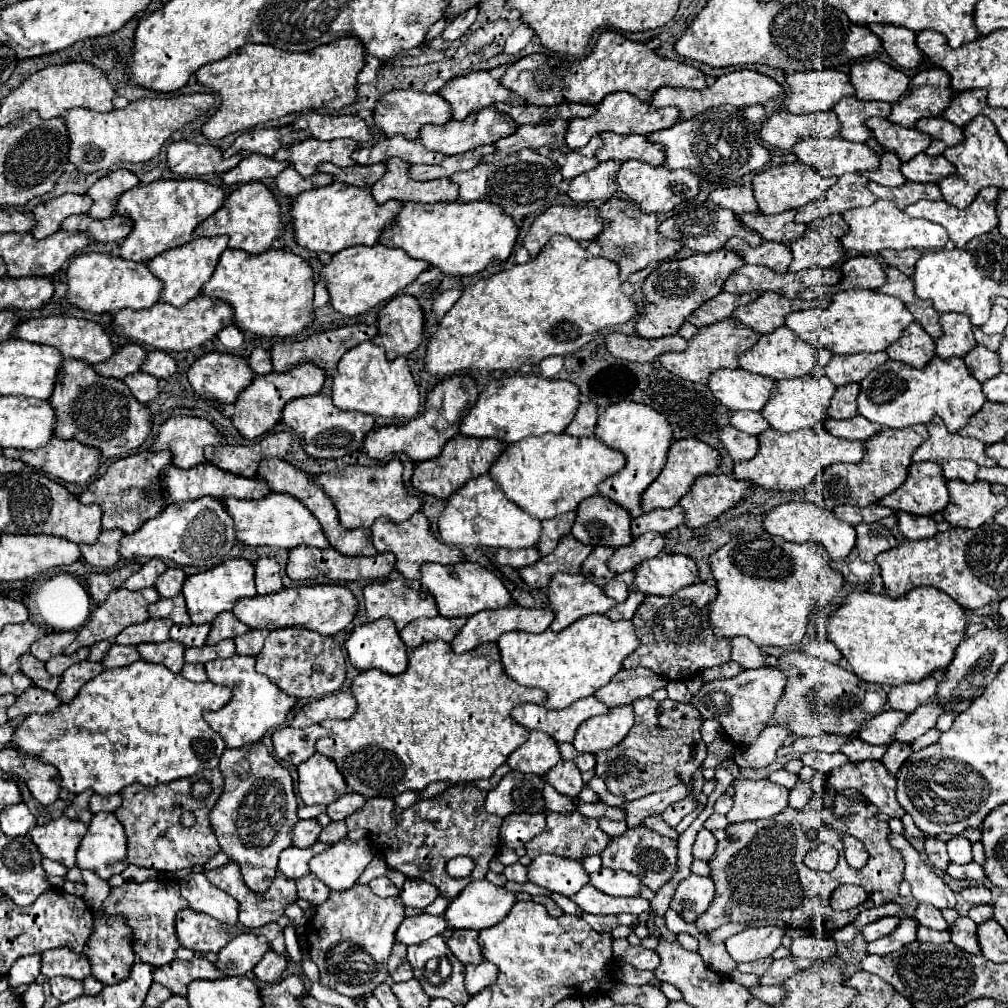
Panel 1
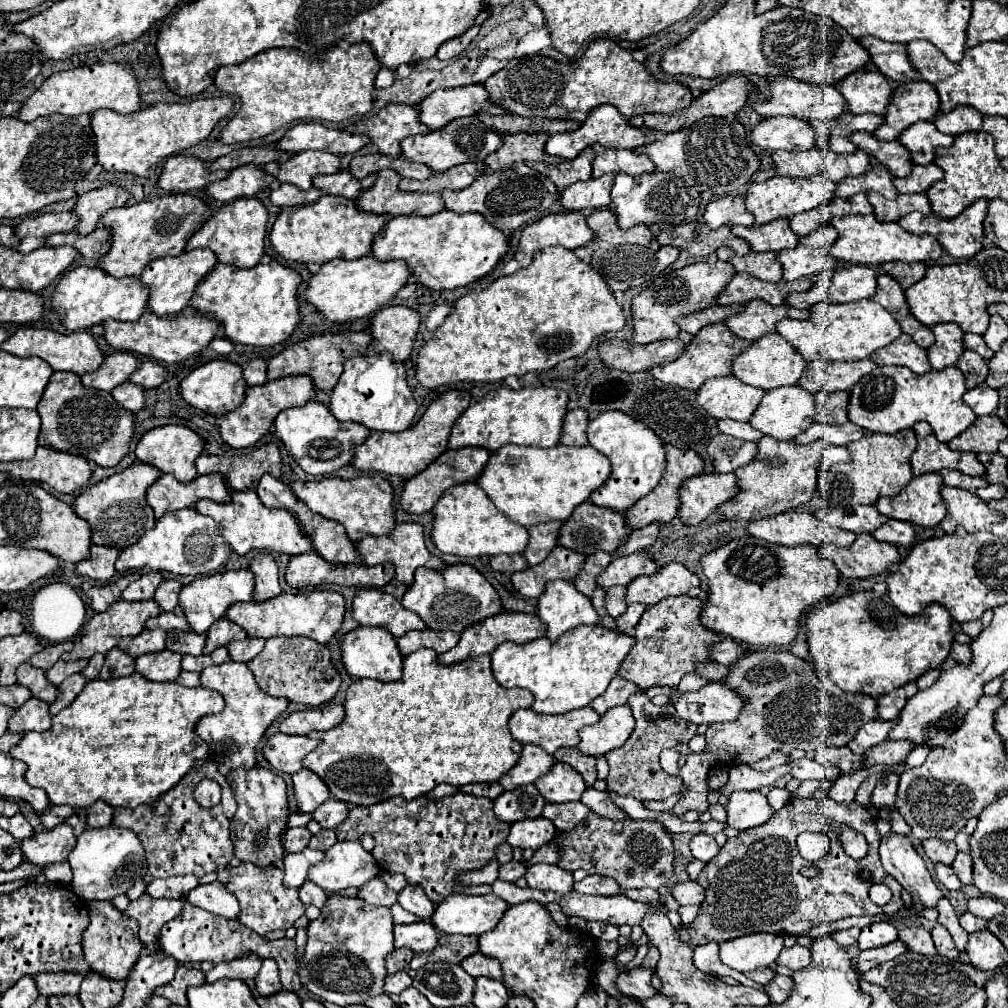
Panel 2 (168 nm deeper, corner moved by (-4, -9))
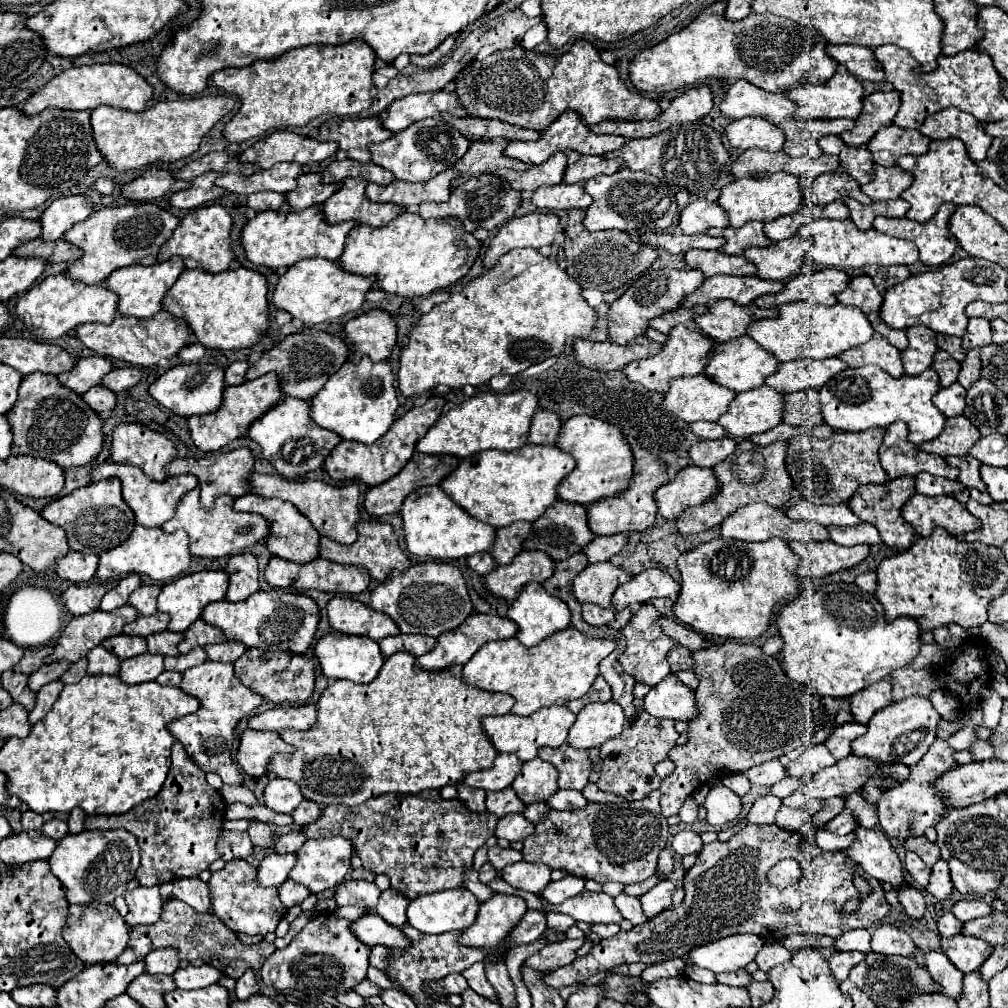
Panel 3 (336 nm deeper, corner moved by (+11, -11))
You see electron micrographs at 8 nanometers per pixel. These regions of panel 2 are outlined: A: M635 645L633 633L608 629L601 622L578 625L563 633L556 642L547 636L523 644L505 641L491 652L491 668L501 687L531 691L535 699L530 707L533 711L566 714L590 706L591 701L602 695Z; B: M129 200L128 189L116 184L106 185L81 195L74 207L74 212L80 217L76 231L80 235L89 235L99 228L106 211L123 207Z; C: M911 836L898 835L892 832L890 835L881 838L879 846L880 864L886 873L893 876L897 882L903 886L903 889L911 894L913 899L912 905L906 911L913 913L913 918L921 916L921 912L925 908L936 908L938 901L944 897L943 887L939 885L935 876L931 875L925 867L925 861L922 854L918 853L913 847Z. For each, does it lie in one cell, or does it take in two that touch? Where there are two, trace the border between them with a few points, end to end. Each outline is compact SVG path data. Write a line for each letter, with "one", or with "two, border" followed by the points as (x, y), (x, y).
A: one
B: one
C: one

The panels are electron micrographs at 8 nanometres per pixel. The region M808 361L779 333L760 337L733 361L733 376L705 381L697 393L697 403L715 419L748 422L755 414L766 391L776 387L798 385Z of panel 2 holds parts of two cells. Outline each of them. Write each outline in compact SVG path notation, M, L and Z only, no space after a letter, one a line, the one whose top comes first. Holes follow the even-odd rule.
M776 332L752 342L752 345L733 361L732 371L739 381L769 391L776 387L798 385L807 365L808 361L805 361L787 339Z
M730 376L708 379L696 393L698 405L715 419L748 422L765 392Z

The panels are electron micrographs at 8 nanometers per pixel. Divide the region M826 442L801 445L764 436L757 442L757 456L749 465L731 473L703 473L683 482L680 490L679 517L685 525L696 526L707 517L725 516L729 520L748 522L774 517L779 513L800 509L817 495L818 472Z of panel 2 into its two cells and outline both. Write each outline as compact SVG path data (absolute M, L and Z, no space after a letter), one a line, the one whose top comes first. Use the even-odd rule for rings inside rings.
M764 436L757 442L757 456L749 465L734 471L740 492L727 504L717 508L716 515L725 516L729 520L748 522L774 517L779 513L800 509L812 496L817 495L818 472L823 449L826 442L817 440L815 443L801 445L795 440L784 441Z
M734 472L695 475L681 485L679 517L685 525L700 525L739 492Z

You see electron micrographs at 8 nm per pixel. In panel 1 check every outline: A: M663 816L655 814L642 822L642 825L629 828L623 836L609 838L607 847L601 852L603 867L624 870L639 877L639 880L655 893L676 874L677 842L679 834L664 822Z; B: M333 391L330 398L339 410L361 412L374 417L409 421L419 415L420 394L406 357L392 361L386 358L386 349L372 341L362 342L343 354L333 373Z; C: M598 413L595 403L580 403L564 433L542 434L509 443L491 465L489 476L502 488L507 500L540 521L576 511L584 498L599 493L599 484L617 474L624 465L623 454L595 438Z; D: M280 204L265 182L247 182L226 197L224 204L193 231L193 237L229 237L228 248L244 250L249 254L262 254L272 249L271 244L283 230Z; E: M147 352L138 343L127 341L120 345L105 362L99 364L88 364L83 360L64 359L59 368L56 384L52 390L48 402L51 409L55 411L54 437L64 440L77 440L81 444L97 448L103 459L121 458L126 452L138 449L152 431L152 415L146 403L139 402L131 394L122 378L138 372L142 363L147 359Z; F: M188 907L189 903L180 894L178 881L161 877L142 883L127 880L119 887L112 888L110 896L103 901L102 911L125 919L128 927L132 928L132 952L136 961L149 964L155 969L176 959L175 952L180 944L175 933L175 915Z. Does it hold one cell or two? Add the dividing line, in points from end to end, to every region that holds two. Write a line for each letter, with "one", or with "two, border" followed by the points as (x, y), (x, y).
A: two, border (642, 825), (646, 825), (658, 833), (675, 840)
B: one
C: two, border (564, 433), (577, 437), (593, 435)
D: one
E: two, border (93, 365), (92, 367), (101, 375), (121, 379)
F: one

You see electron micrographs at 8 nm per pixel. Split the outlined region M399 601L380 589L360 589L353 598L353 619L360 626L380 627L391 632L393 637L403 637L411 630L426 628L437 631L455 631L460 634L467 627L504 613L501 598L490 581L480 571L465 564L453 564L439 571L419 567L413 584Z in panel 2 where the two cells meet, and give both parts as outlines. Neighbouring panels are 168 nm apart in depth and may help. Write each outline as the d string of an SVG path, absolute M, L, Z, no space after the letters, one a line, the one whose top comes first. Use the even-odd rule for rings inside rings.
M453 564L439 571L419 567L414 574L413 584L403 595L401 603L409 611L419 615L428 629L455 631L460 634L467 627L504 613L501 598L490 581L480 571L465 564Z
M360 589L352 603L353 619L360 626L380 627L393 637L403 637L411 630L424 630L425 621L409 611L399 599L380 589Z

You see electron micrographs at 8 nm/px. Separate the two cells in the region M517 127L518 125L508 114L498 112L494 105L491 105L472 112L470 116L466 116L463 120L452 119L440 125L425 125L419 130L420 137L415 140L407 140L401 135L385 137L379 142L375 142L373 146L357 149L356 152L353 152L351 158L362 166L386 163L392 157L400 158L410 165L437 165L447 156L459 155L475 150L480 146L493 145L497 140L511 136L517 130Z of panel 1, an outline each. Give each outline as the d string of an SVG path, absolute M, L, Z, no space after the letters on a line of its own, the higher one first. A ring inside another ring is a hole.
M494 105L472 112L463 120L449 120L444 124L428 124L419 130L418 139L423 147L429 151L439 152L445 157L459 155L467 151L475 150L480 146L493 145L497 140L511 136L518 125L508 114L498 112Z
M401 135L385 137L379 142L375 142L373 146L357 149L351 156L353 161L362 166L386 163L392 157L400 158L410 165L437 165L445 158L439 152L424 148L419 139L407 140Z

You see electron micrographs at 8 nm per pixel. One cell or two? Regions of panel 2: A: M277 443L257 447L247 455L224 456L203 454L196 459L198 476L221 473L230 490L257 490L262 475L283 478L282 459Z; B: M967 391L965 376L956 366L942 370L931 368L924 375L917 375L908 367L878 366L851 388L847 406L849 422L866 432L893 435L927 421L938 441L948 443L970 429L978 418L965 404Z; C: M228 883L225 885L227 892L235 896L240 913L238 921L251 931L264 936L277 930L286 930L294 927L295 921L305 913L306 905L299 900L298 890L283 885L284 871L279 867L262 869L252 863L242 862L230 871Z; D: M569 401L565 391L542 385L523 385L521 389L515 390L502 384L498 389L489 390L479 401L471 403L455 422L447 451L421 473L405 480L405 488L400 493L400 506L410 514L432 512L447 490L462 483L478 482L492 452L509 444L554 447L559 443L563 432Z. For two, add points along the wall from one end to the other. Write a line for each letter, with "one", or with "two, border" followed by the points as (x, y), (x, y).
A: one
B: one
C: one
D: two, border (448, 449), (471, 445), (482, 446), (492, 451)

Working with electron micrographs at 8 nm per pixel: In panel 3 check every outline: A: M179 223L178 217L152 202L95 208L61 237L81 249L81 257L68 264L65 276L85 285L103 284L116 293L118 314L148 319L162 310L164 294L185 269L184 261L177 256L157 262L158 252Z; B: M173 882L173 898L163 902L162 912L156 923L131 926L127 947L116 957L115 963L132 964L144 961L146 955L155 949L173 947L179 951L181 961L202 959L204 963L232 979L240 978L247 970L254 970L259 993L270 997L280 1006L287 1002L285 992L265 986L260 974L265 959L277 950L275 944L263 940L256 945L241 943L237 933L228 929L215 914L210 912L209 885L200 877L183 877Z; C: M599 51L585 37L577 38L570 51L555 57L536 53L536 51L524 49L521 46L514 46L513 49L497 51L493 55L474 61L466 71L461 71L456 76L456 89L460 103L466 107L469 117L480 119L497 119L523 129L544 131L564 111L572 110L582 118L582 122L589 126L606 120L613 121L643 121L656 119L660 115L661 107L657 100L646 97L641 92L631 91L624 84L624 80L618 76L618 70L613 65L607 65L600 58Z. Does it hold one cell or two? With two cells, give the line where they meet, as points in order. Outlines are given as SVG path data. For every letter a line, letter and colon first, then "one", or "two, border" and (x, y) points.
A: two, border (157, 262), (149, 265), (130, 264), (116, 268), (103, 283)
B: two, border (173, 898), (175, 897), (185, 902), (197, 912), (209, 912)
C: one

